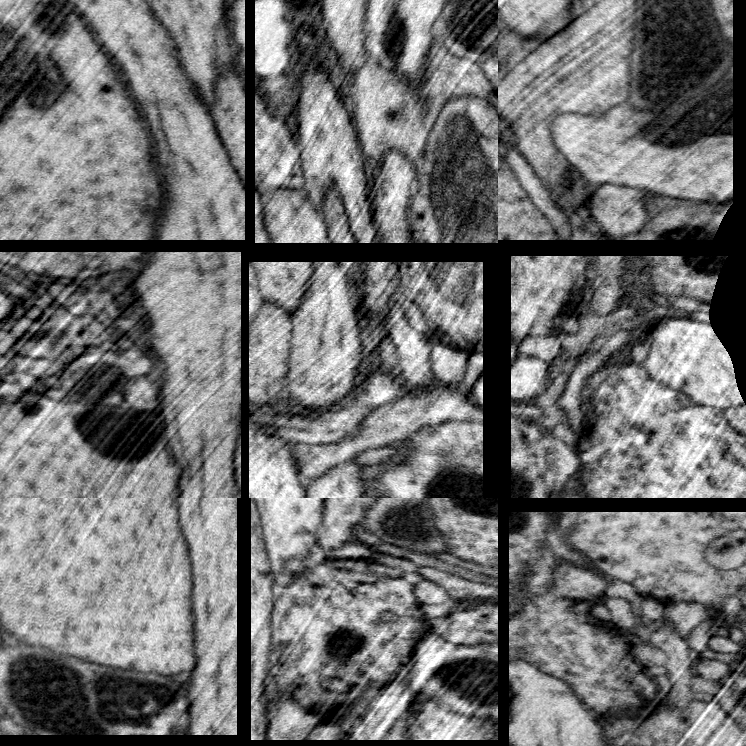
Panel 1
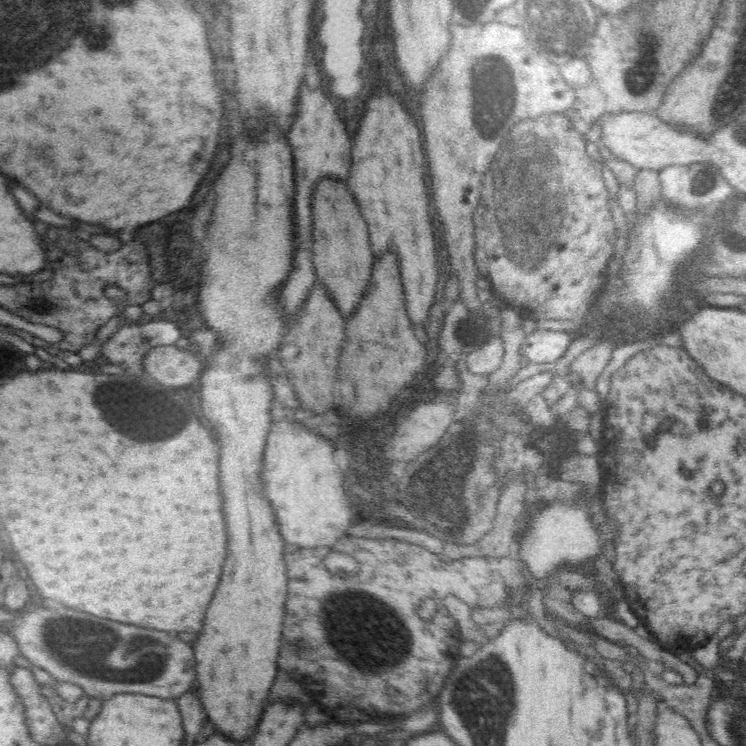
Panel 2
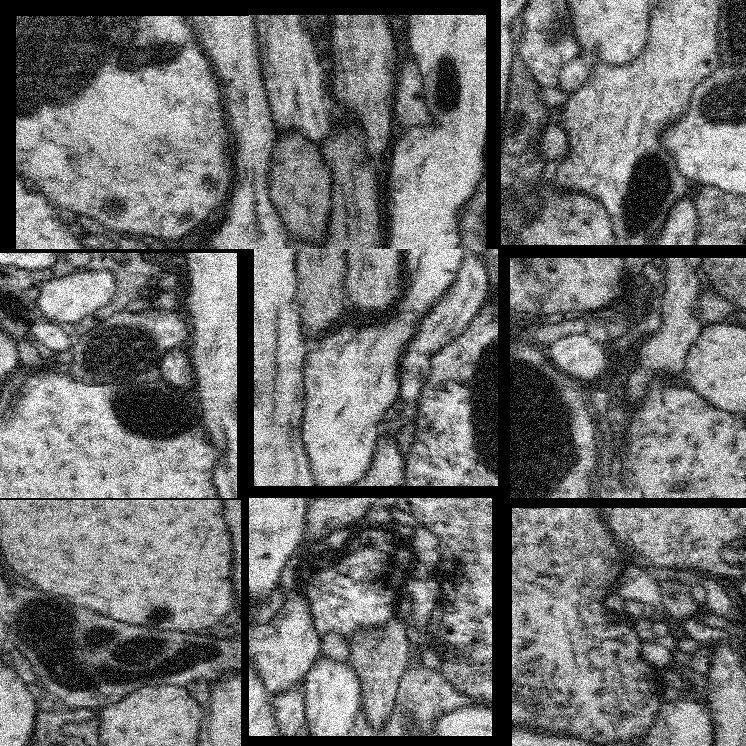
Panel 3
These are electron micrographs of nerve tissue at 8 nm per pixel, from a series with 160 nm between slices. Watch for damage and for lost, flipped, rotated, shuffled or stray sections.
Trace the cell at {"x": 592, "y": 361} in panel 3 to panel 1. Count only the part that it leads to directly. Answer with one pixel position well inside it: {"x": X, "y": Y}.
{"x": 527, "y": 378}

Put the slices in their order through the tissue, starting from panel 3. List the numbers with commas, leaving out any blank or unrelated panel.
3, 1, 2

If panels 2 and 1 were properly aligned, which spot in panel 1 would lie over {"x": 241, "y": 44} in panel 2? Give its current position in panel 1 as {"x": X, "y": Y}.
{"x": 164, "y": 95}

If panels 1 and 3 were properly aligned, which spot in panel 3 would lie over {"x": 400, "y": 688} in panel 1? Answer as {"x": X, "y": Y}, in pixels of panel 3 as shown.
{"x": 396, "y": 667}

